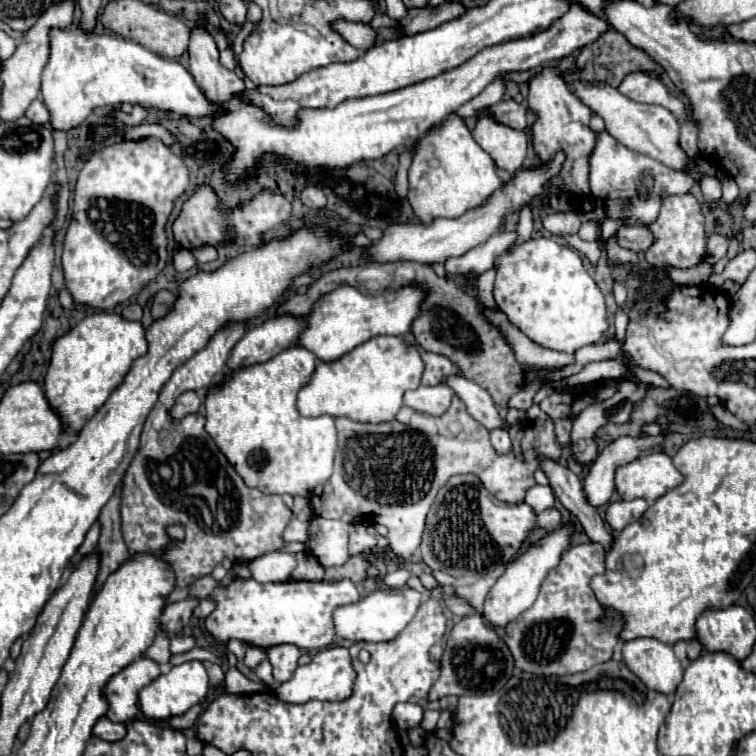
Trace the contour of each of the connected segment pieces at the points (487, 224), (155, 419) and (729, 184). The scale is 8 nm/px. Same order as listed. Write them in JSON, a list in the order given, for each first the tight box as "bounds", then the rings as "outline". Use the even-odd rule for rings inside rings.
[{"bounds":[369,153,563,263],"outline":[[[557,153],[553,161],[549,161],[545,167],[531,167],[531,169],[519,169],[513,177],[513,181],[505,183],[501,191],[497,191],[483,207],[471,209],[465,215],[457,219],[437,219],[431,225],[395,225],[389,227],[383,233],[381,241],[375,241],[369,247],[369,255],[373,261],[385,263],[385,261],[417,261],[417,263],[443,263],[447,257],[459,257],[467,253],[469,249],[485,243],[501,225],[501,221],[507,217],[511,209],[521,209],[525,203],[531,203],[535,197],[543,195],[543,185],[549,183],[551,175],[559,173],[559,167],[563,163],[563,153]]]},{"bounds":[121,321,291,587],"outline":[[[229,321],[223,325],[211,339],[209,343],[197,351],[191,359],[187,359],[181,367],[177,367],[171,375],[171,379],[163,385],[159,399],[151,413],[147,415],[143,433],[141,433],[141,445],[139,445],[139,455],[131,461],[125,477],[123,477],[123,497],[121,497],[121,531],[125,545],[129,553],[161,553],[163,547],[167,551],[163,557],[167,563],[171,563],[175,575],[177,575],[177,587],[185,587],[193,583],[199,577],[205,577],[213,571],[215,565],[219,565],[225,557],[231,559],[233,563],[247,563],[253,561],[261,555],[273,553],[283,545],[281,533],[283,527],[291,519],[291,511],[285,507],[283,499],[279,495],[263,495],[261,491],[255,491],[243,483],[243,479],[235,473],[235,469],[229,465],[225,455],[219,451],[219,447],[213,443],[213,439],[205,431],[205,423],[175,423],[169,415],[169,409],[173,407],[175,399],[185,393],[185,391],[197,391],[197,393],[207,393],[219,373],[225,369],[225,361],[229,359],[229,353],[233,345],[245,335],[245,321]],[[171,523],[183,523],[187,537],[183,543],[173,543],[169,545],[165,527]]]},{"bounds":[721,177,739,204],"outline":[[[731,177],[721,179],[722,185],[722,201],[729,204],[733,202],[739,195],[739,187]]]}]

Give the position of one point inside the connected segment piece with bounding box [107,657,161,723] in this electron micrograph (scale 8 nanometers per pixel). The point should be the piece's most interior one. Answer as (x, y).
(122, 691)

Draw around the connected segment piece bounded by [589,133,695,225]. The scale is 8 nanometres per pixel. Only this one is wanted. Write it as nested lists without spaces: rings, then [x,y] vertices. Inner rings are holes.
[[[599,133],[595,141],[595,149],[591,153],[591,173],[589,185],[595,197],[605,199],[607,215],[611,219],[625,219],[627,225],[647,225],[653,223],[659,215],[663,193],[665,199],[671,195],[685,195],[695,185],[695,179],[687,169],[671,169],[643,153],[631,151],[623,147],[615,137],[609,133]],[[631,199],[631,201],[621,201]]]

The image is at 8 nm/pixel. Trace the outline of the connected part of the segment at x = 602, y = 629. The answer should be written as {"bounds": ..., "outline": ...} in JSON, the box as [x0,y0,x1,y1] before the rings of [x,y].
{"bounds":[503,543,621,675],"outline":[[[599,543],[575,545],[561,555],[559,565],[551,569],[543,579],[535,603],[505,627],[503,641],[515,659],[515,667],[533,675],[571,675],[571,673],[587,671],[593,665],[605,663],[607,659],[611,659],[613,647],[619,641],[621,621],[617,613],[605,611],[595,599],[593,591],[589,589],[591,577],[603,571],[605,571],[605,549]]]}

